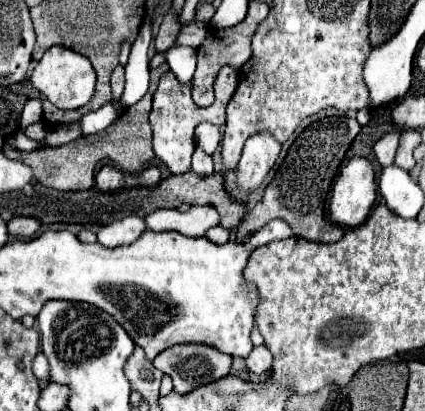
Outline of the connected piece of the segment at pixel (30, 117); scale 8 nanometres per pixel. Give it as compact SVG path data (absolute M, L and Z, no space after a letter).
M28 100L22 111L20 130L24 132L28 125L39 122L42 119L43 113L41 100Z

